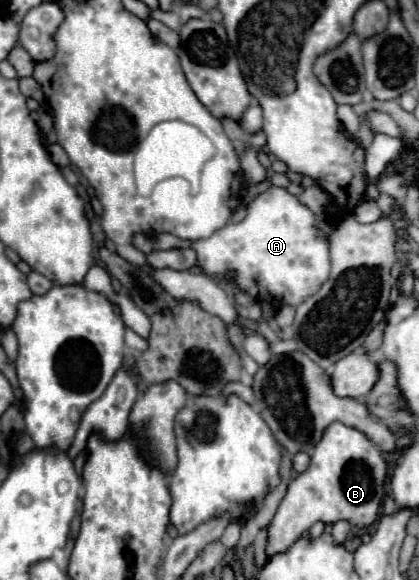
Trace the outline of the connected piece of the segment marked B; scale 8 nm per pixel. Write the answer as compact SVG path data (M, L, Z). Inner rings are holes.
M339 422L327 426L323 440L313 450L307 470L289 482L287 494L269 524L267 552L277 554L287 550L317 520L325 524L335 524L337 520L349 520L355 526L373 524L385 496L385 476L385 456L363 432Z

